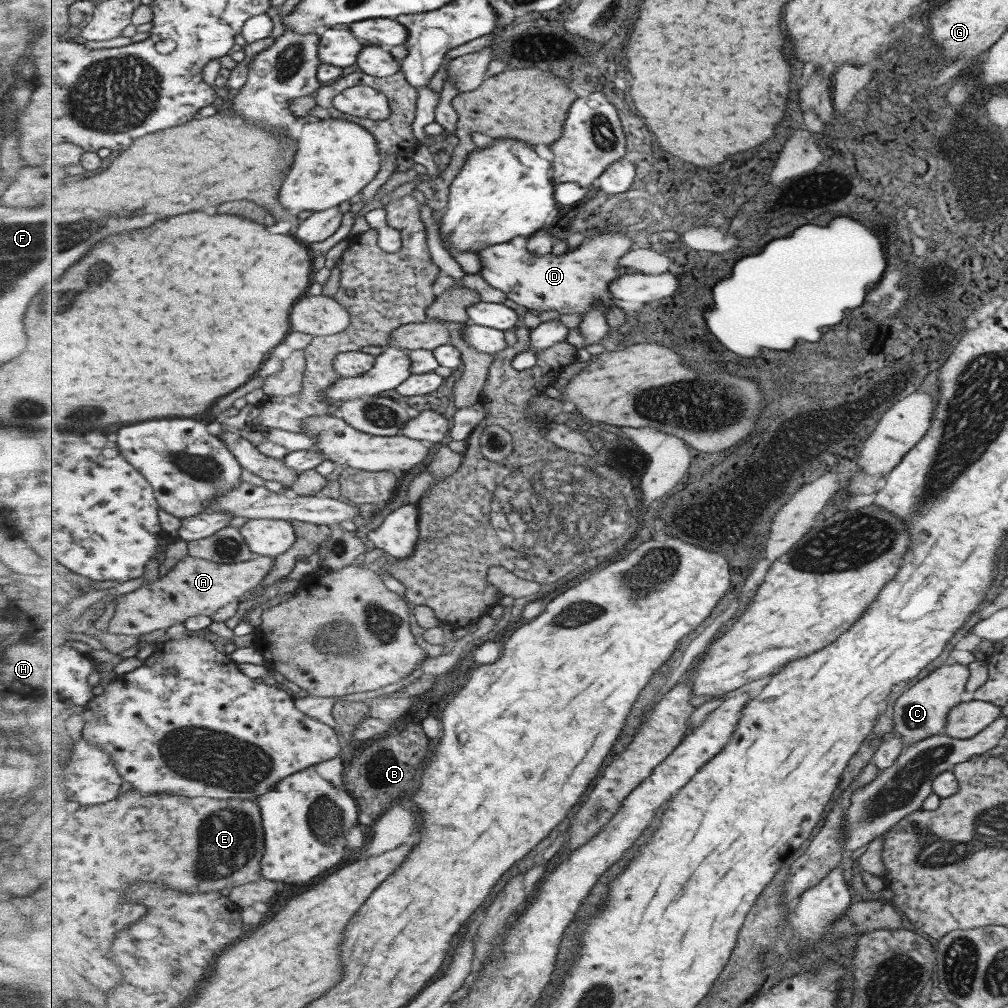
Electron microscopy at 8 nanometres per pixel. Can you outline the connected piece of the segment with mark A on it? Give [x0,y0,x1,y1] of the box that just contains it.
[101,554,273,637]

